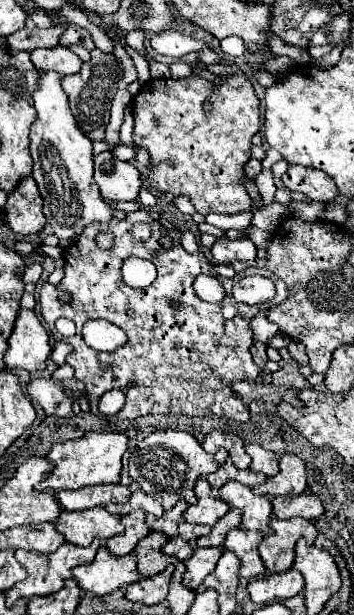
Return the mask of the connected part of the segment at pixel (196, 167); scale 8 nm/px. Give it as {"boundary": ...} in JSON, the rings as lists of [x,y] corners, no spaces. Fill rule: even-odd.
{"boundary":[[[188,76],[182,80],[166,78],[166,80],[148,80],[140,94],[134,98],[134,142],[142,146],[150,154],[150,172],[148,184],[172,196],[188,196],[200,214],[238,214],[250,210],[250,196],[246,188],[240,184],[244,178],[244,164],[250,160],[252,136],[258,132],[258,98],[250,80],[244,76],[244,84],[240,80],[226,80],[220,90],[212,90],[212,84],[202,76]],[[210,100],[212,110],[204,112],[202,104]]]}

